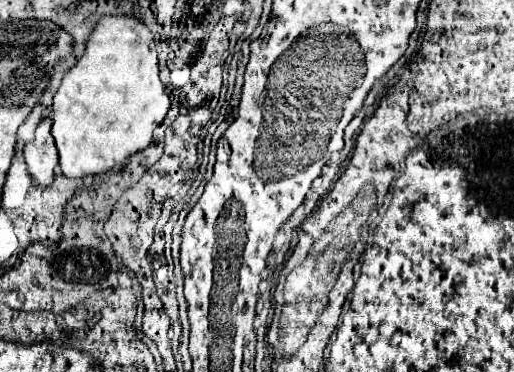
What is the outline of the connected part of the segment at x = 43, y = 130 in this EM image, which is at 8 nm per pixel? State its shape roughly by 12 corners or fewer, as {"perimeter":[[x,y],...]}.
{"perimeter":[[41,119],[35,141],[25,145],[27,173],[41,189],[51,187],[57,149],[51,121]]}

